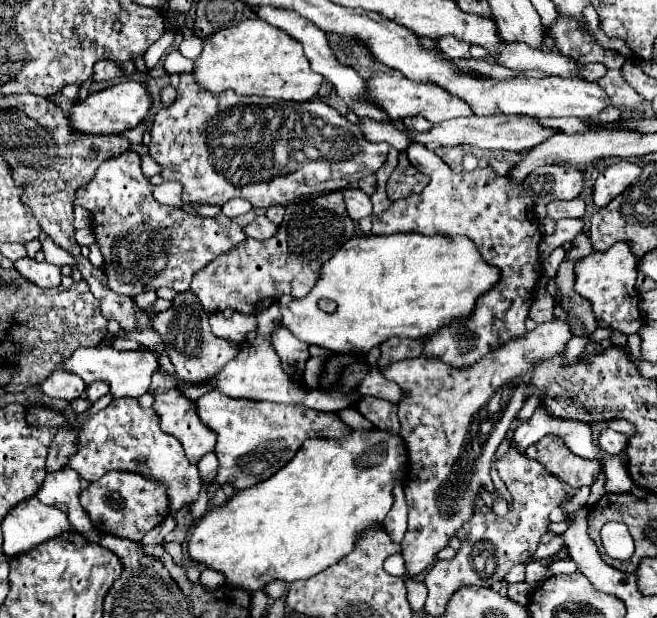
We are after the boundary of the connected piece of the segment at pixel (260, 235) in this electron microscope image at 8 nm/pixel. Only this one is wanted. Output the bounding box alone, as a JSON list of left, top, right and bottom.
[245,214,277,240]

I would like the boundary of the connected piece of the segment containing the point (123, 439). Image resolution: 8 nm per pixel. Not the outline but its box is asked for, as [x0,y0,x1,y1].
[69,398,201,516]

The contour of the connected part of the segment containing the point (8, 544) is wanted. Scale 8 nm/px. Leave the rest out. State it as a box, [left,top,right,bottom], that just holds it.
[3,496,67,558]

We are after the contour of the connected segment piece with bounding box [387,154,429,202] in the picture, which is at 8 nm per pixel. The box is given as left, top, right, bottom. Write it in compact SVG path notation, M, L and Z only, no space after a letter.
M405 154L399 156L399 164L395 166L389 182L387 182L387 196L389 200L401 200L411 194L419 194L429 184L429 178L423 176L417 168L409 164Z

